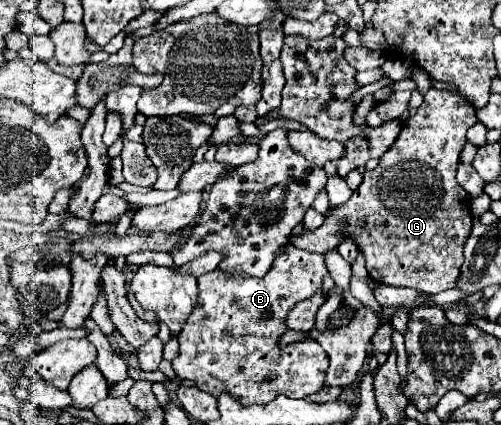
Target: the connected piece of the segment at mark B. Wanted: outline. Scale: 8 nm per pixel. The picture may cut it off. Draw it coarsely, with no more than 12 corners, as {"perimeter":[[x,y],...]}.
{"perimeter":[[286,245],[262,279],[200,275],[176,375],[242,405],[320,391],[328,355],[284,349],[322,255]]}

